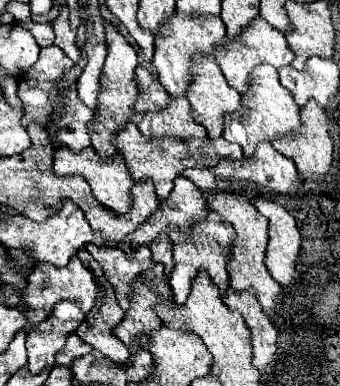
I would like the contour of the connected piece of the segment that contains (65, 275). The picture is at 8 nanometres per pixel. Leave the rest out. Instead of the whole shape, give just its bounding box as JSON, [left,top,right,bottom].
[23,255,99,325]

